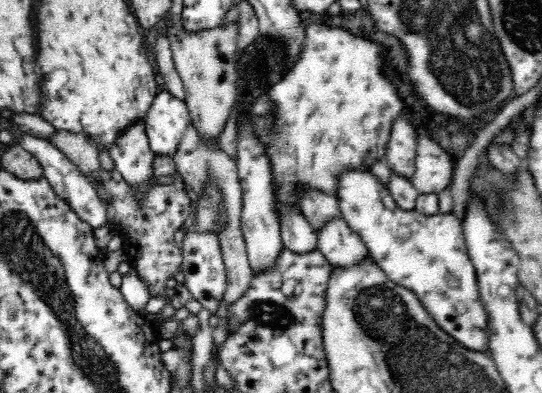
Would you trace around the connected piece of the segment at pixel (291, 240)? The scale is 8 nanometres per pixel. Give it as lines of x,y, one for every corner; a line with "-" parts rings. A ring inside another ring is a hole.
295,208
291,212
284,212
279,222
281,223
280,236
286,249
297,255
318,250
317,233
311,229
301,209

